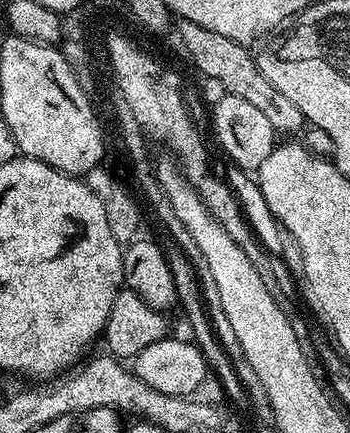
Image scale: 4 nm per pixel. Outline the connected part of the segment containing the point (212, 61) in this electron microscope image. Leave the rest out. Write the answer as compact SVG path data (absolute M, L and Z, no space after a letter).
M181 22L180 39L184 42L184 47L188 50L188 55L192 58L194 66L200 70L199 74L203 77L214 77L226 90L227 94L234 97L242 97L245 101L250 101L250 105L255 105L261 113L269 120L270 125L281 136L292 137L297 133L303 132L306 127L306 120L302 109L290 101L290 97L282 97L266 77L258 69L253 52L248 52L249 48L243 43L234 41L230 37L222 37L222 33L214 33L210 29L202 29L202 25Z

